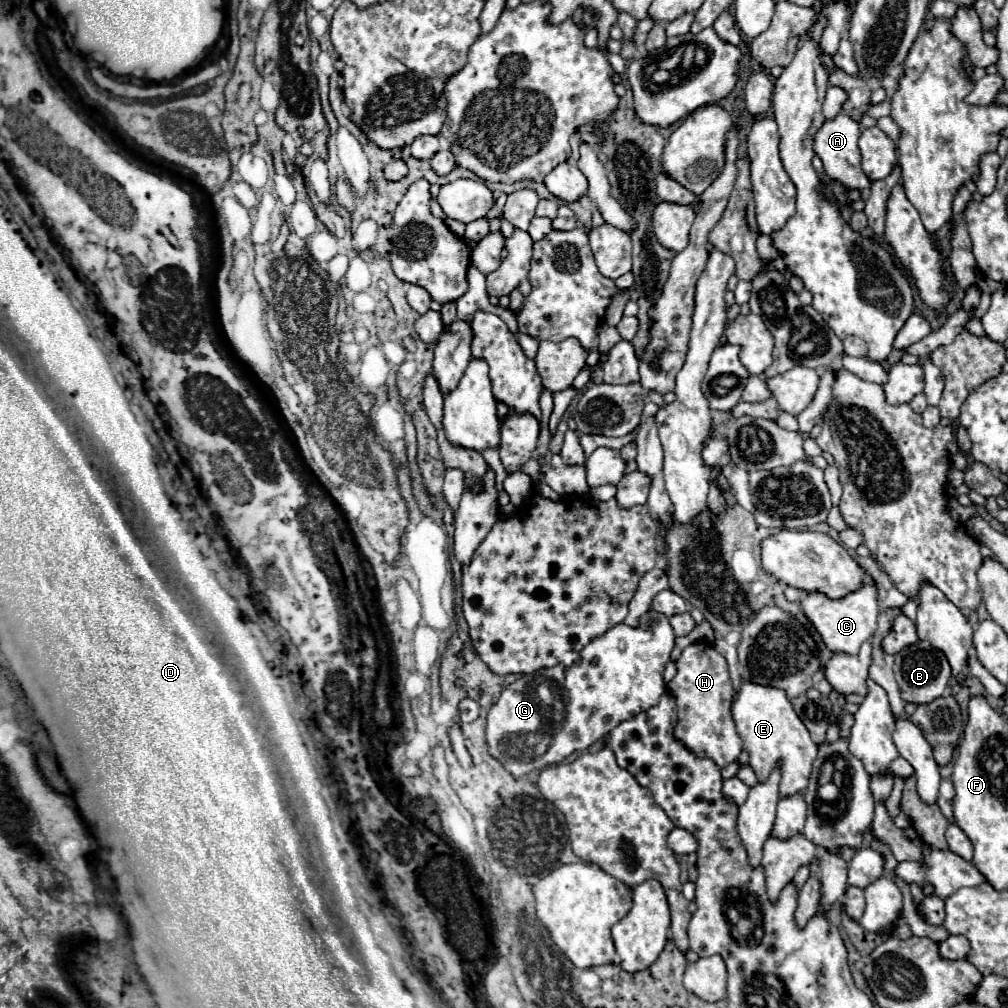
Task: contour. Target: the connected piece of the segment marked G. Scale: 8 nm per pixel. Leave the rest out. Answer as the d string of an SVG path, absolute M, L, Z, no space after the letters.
M656 611L644 613L638 627L628 627L624 623L612 627L602 637L590 641L582 651L570 651L556 667L538 669L534 673L518 677L514 683L504 687L486 717L486 741L488 751L502 767L516 775L528 775L540 771L548 765L556 765L576 751L588 749L600 737L608 735L622 721L630 721L642 711L654 707L666 693L666 683L662 679L664 667L670 659L674 647L674 633L668 617Z

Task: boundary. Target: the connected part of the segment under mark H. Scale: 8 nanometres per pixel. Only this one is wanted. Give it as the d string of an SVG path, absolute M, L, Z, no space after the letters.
M692 643L676 661L676 675L668 685L668 693L676 701L678 725L674 729L676 741L698 757L716 761L718 767L730 765L742 751L742 741L736 733L736 725L730 715L732 705L732 681L728 675L726 659L718 651L708 651L710 645Z

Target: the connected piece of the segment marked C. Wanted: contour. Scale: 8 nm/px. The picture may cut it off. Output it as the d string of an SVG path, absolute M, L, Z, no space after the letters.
M872 583L842 599L828 599L822 593L810 593L800 601L800 607L804 617L812 623L832 653L858 653L860 645L864 641L870 641L878 627L878 589Z

